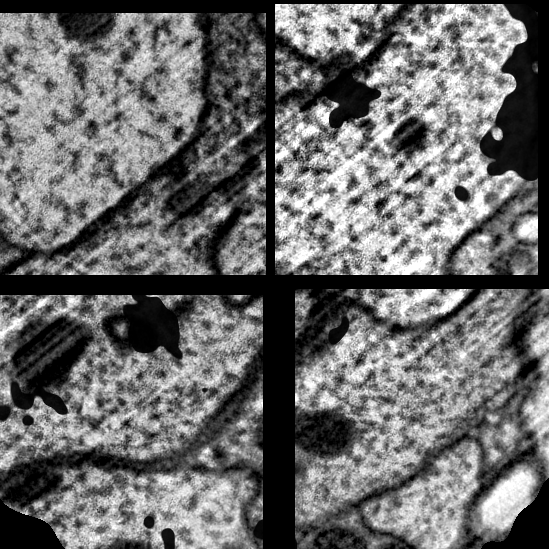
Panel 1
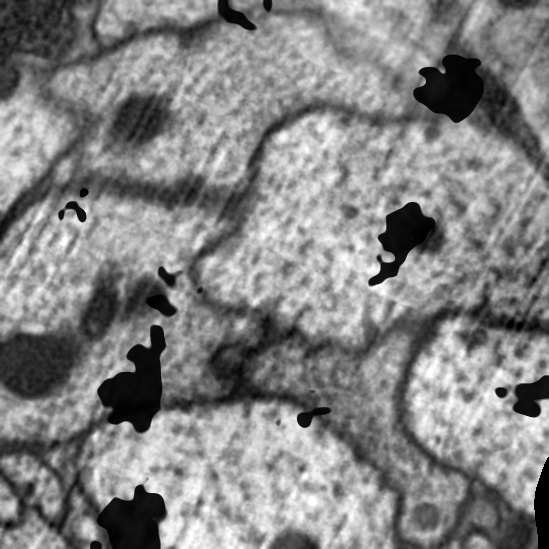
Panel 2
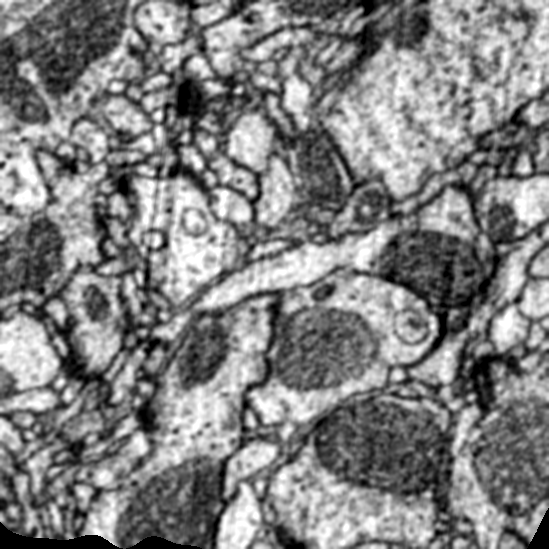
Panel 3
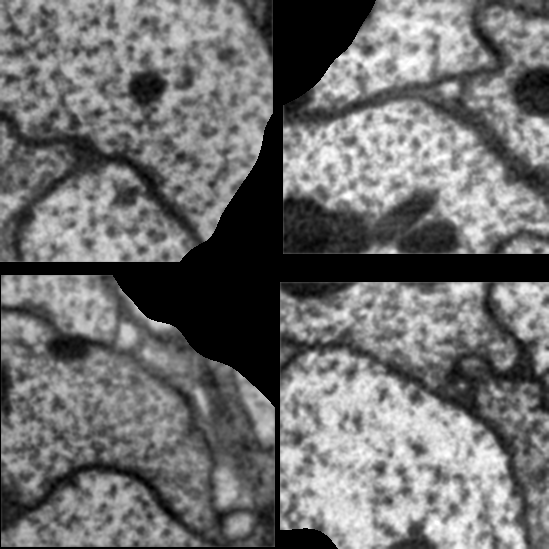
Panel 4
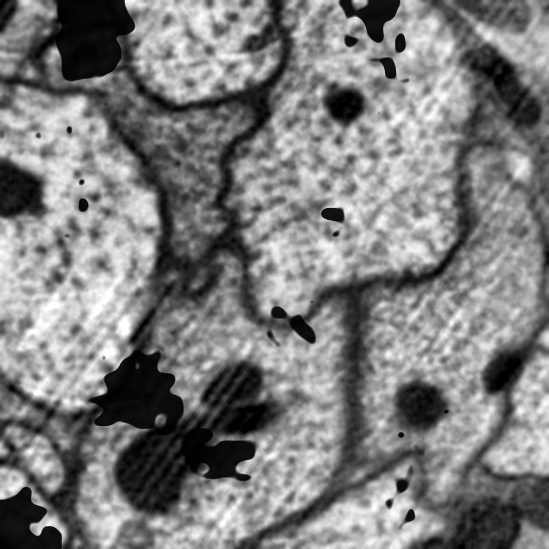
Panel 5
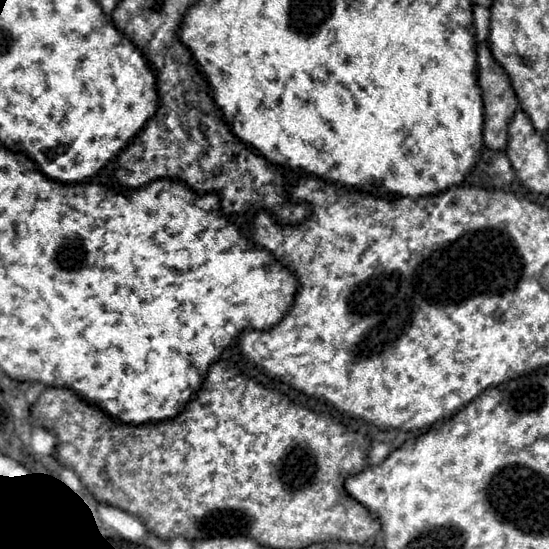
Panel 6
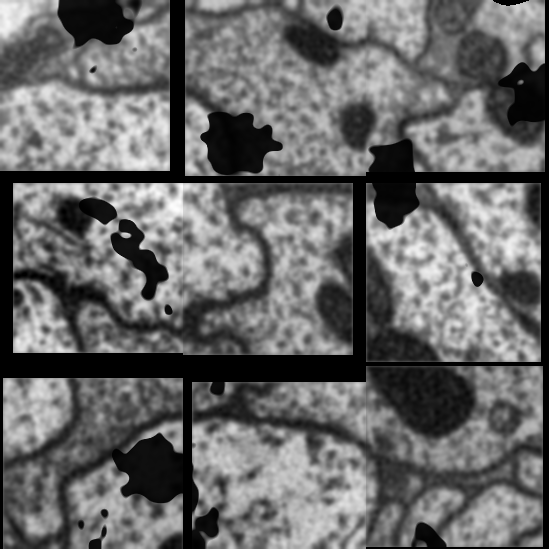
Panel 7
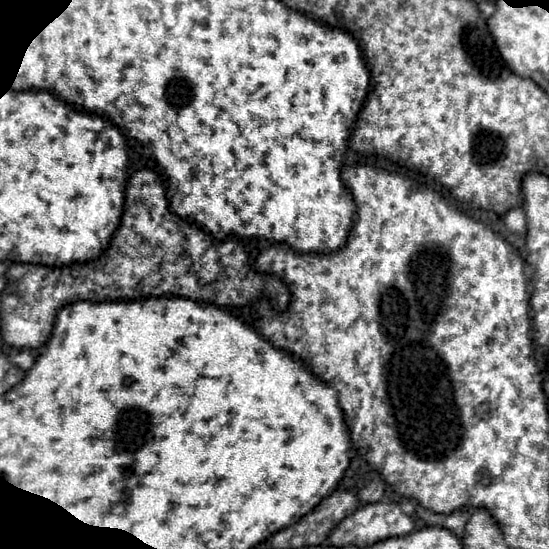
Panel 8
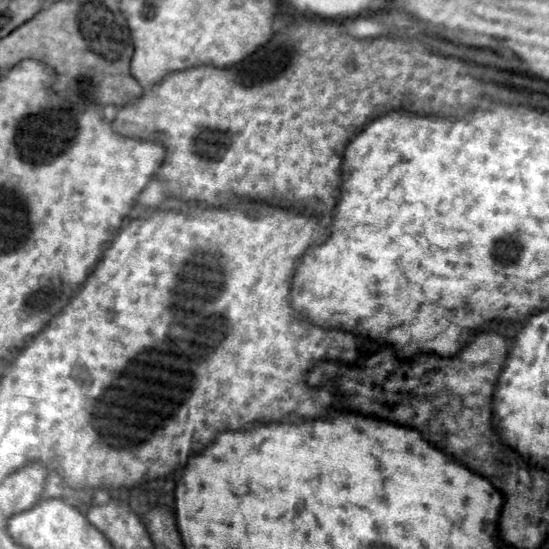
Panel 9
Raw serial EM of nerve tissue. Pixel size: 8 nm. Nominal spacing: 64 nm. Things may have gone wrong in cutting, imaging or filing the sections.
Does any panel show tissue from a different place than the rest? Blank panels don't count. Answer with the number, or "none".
3

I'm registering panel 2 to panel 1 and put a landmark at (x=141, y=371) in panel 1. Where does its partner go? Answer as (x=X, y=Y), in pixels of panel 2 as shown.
(x=77, y=283)

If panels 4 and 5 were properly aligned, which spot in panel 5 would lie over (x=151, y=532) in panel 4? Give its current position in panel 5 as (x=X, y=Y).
(x=427, y=186)

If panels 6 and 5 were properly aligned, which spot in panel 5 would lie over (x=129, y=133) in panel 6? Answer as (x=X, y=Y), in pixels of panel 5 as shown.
(x=211, y=95)

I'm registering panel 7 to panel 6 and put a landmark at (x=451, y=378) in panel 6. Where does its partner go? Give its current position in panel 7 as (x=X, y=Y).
(x=453, y=280)

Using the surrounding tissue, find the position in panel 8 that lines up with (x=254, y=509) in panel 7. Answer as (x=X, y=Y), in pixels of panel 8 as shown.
(x=214, y=416)

